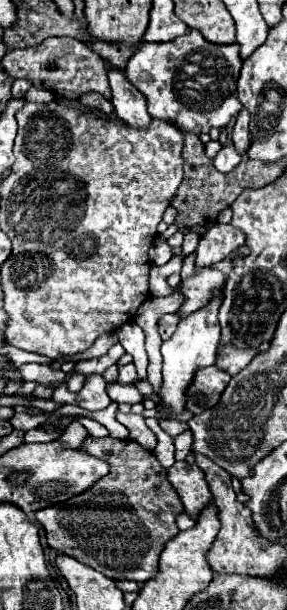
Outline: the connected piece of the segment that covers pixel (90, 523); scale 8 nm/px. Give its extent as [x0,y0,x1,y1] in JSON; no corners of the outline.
[34,436,184,584]

